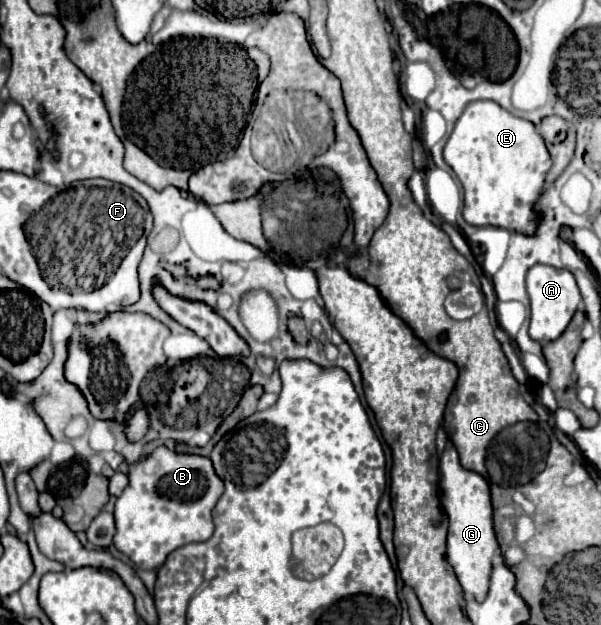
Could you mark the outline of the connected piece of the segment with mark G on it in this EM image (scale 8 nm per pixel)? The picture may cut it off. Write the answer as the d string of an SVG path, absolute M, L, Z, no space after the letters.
M452 444L444 450L439 458L441 474L442 508L448 514L448 562L452 564L456 578L466 594L474 600L484 600L488 594L492 558L498 550L498 542L492 526L492 504L488 482L466 468L462 468L458 460L458 452Z

